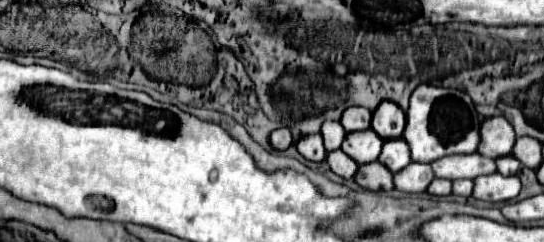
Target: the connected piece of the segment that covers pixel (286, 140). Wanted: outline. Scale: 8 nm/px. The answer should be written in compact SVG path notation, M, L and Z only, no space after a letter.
M275 129L273 133L271 133L271 145L275 147L275 149L287 149L289 145L293 143L293 135L291 135L291 131L289 129Z

